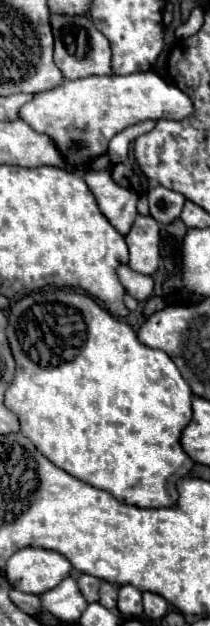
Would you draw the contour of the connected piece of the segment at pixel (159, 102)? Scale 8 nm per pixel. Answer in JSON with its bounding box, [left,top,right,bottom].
[18,72,194,172]

